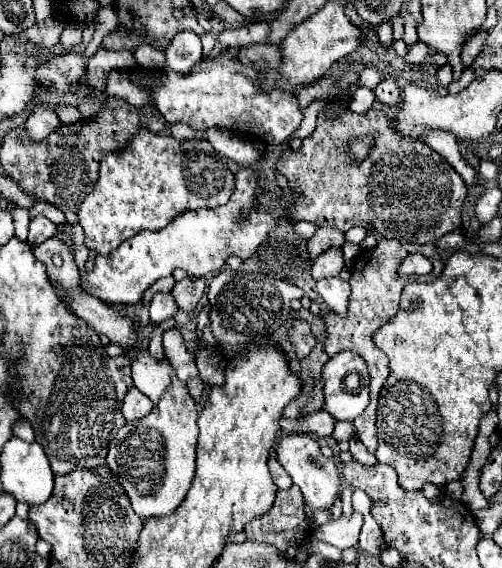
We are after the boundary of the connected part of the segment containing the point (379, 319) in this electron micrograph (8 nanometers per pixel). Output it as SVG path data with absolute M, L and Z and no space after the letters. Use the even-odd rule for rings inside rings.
M380 240L378 246L374 250L364 250L358 260L356 266L352 270L350 276L350 286L352 286L352 294L348 300L348 312L346 316L338 316L331 309L322 314L322 320L326 324L326 340L324 340L324 352L328 356L338 354L340 350L352 350L356 354L360 354L366 364L368 364L368 372L370 372L370 404L368 408L354 420L356 426L356 434L360 438L360 442L368 448L368 452L376 452L378 448L378 438L376 438L376 406L378 406L378 394L388 378L388 356L372 342L374 332L384 326L388 320L392 320L400 308L400 297L404 284L410 282L410 278L400 278L398 276L398 266L402 264L402 260L408 254L422 254L426 256L434 268L432 272L424 278L424 282L434 282L442 270L444 270L444 262L438 254L438 250L434 248L434 244L400 244L398 240Z

